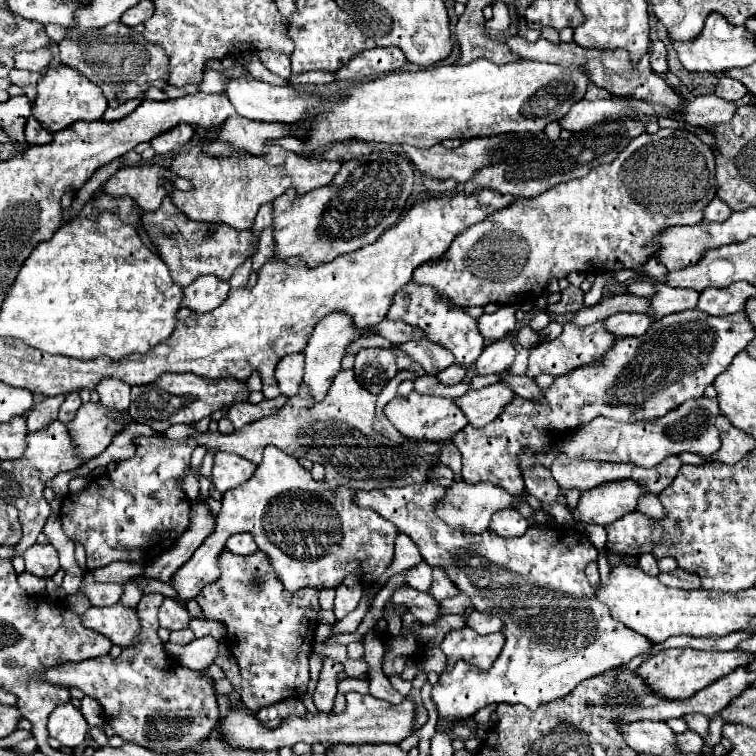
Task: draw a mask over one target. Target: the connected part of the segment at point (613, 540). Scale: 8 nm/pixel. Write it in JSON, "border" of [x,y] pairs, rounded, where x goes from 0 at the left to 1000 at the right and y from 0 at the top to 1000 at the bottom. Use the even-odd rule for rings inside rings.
{"border":[[[835,677],[816,690],[803,696],[803,728],[819,735],[845,738],[848,733],[861,730],[864,714],[872,712],[872,698],[848,677]]]}

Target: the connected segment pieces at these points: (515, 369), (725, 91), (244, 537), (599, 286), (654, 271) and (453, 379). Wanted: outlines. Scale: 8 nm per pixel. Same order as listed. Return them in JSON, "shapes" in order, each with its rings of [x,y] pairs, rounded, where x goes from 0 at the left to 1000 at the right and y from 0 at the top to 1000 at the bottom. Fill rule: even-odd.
{"shapes":[[[[684,455],[681,481],[673,487],[673,492],[676,492],[676,495],[694,495],[694,489],[697,489],[697,471],[700,471],[700,466],[692,463],[692,460]]],[[[954,103],[951,111],[948,111],[948,119],[946,119],[946,127],[956,130],[956,132],[980,132],[991,119],[978,108],[978,106],[970,106],[970,103]]],[[[311,706],[311,709],[306,709],[306,712],[300,714],[300,725],[303,725],[306,730],[311,730],[311,733],[324,735],[324,733],[337,730],[337,728],[340,728],[340,720],[337,720],[337,714],[335,714],[332,706]]],[[[804,361],[788,364],[783,381],[772,390],[772,406],[787,405],[795,398],[798,381],[806,369],[810,369],[810,361],[808,364]]],[[[858,341],[845,357],[856,360],[856,365],[869,373],[880,373],[880,368],[882,368],[882,354],[877,349],[872,349],[866,341]]],[[[597,484],[594,489],[589,489],[589,492],[583,492],[583,497],[578,497],[586,508],[604,508],[604,505],[610,505],[612,503],[612,497],[618,495],[618,489],[612,487],[612,484]]]]}

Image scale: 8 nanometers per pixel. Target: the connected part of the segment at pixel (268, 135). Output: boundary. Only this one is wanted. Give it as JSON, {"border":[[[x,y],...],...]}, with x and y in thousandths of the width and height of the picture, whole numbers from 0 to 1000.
{"border":[[[316,151],[303,153],[290,175],[290,183],[274,190],[279,204],[303,204],[303,198],[327,198],[332,204],[343,204],[356,185],[380,180],[385,167],[380,164],[356,164],[356,161],[335,161]]]}

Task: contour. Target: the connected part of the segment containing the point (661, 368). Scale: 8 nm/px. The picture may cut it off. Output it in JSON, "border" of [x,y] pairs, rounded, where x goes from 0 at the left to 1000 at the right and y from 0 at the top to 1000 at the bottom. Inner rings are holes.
{"border":[[[906,410],[893,413],[885,418],[877,418],[874,423],[866,423],[851,444],[829,444],[816,447],[808,463],[790,479],[766,484],[739,500],[731,503],[731,508],[716,519],[708,529],[694,529],[681,524],[665,545],[642,566],[623,566],[620,561],[607,569],[599,577],[599,585],[612,601],[612,635],[631,640],[631,638],[649,638],[676,656],[689,656],[694,651],[692,630],[687,622],[687,598],[713,598],[724,590],[729,590],[735,582],[737,571],[755,571],[766,566],[769,561],[782,558],[790,550],[803,550],[819,558],[861,558],[882,545],[901,537],[906,529],[927,526],[933,513],[943,508],[943,503],[962,489],[962,484],[970,479],[970,474],[988,460],[988,455],[996,450],[999,437],[991,426],[985,413],[964,415],[964,418],[940,418],[927,410]]]}

